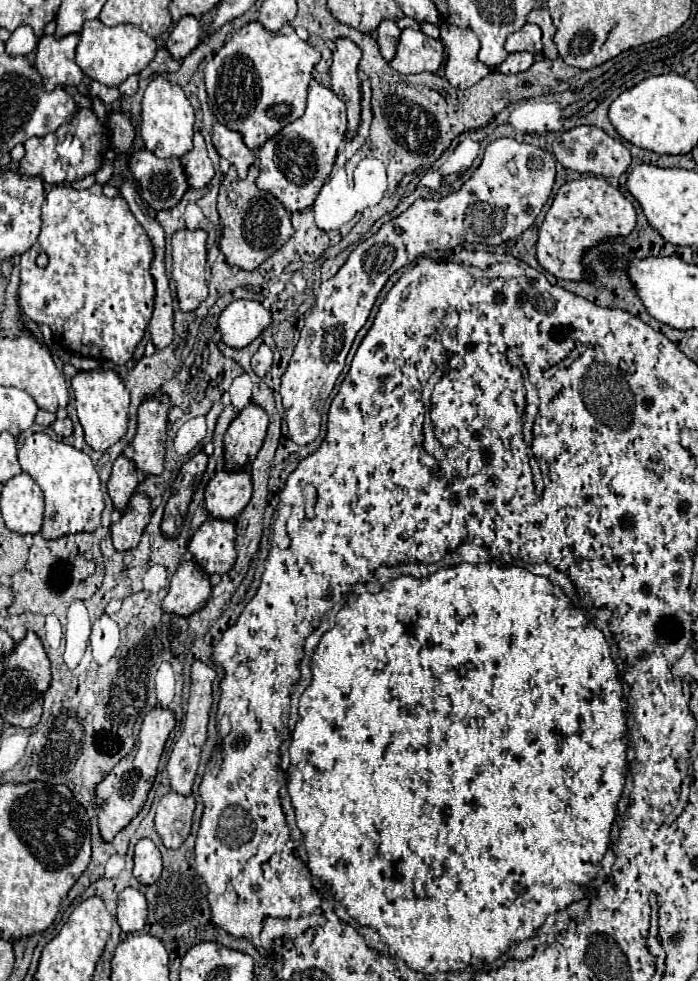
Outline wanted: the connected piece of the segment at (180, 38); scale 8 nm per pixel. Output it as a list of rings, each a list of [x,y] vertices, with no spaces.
[[[185,15],[181,17],[181,21],[177,21],[173,31],[169,33],[165,47],[169,49],[173,59],[181,61],[201,43],[201,37],[203,37],[203,29],[199,25],[199,19],[193,15]]]

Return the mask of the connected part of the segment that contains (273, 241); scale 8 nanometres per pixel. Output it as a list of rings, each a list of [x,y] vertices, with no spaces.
[[[251,165],[247,177],[239,179],[237,171],[231,167],[221,181],[219,197],[217,197],[217,211],[221,215],[221,225],[223,225],[219,249],[231,267],[239,267],[245,271],[257,269],[277,249],[281,249],[285,241],[293,235],[289,211],[279,203],[275,195],[271,195],[269,191],[261,191],[255,185],[257,175],[259,169]]]

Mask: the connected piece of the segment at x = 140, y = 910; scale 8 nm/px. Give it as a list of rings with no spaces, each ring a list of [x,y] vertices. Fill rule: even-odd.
[[[127,887],[119,893],[117,899],[117,923],[123,933],[139,933],[147,921],[147,903],[145,895],[133,887]]]

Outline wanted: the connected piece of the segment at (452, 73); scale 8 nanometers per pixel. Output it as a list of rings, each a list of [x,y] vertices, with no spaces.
[[[441,25],[441,43],[445,47],[445,77],[457,89],[467,89],[481,81],[491,69],[477,59],[479,39],[471,29]]]

